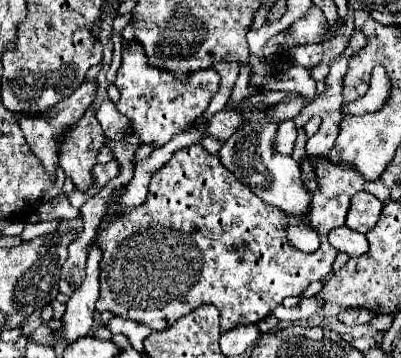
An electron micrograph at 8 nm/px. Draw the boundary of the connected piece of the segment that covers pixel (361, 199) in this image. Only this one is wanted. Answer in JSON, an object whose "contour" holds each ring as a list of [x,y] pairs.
{"contour":[[[360,191],[354,195],[354,199],[350,203],[346,225],[354,231],[368,233],[370,229],[376,227],[382,207],[384,207],[384,203],[380,199],[376,199],[374,195],[370,195],[366,191]]]}

